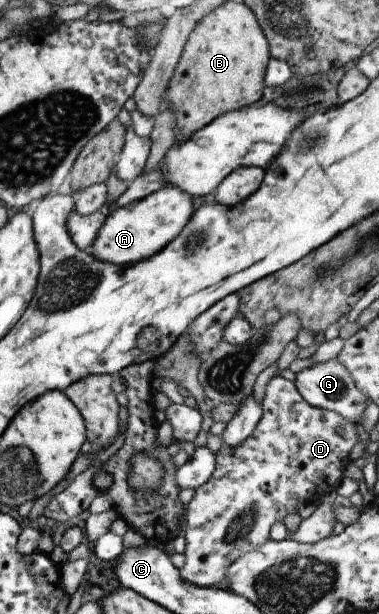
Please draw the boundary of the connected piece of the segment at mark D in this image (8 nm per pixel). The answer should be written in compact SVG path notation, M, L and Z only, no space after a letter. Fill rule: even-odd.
M280 374L267 383L262 407L262 418L250 438L238 446L221 446L215 455L212 478L196 489L196 494L185 506L185 529L182 534L186 542L183 552L185 561L180 568L180 576L194 586L223 585L230 564L268 542L274 524L284 522L289 514L297 513L300 502L306 499L321 500L335 490L343 479L345 467L351 463L352 448L360 441L360 430L354 422L334 411L310 406L298 392L295 383ZM338 428L342 429L343 434L338 432Z

